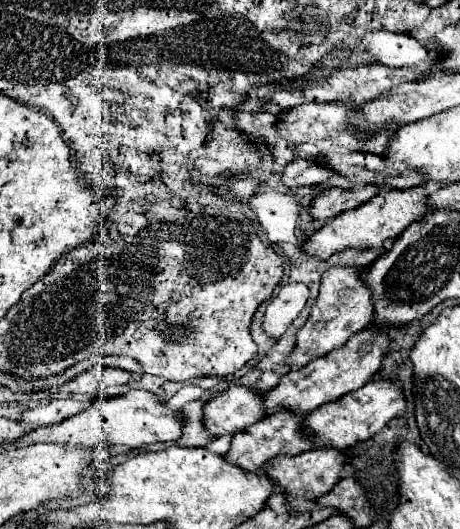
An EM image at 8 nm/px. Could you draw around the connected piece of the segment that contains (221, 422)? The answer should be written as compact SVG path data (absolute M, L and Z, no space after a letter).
M230 386L202 408L202 424L212 438L242 432L264 416L264 398L244 386Z

